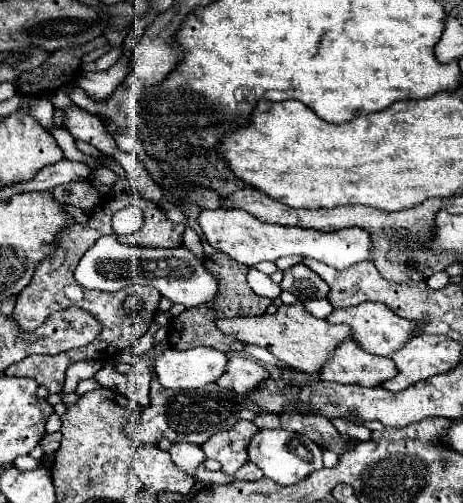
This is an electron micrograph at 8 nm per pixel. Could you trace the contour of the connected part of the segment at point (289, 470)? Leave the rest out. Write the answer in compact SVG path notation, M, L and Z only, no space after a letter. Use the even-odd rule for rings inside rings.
M260 429L248 443L248 459L254 465L258 465L268 479L272 479L272 481L276 481L280 485L298 483L304 477L308 477L312 471L322 469L322 449L314 441L310 441L308 437L300 437L300 435L284 431L284 429ZM292 439L294 439L294 445L292 445ZM298 445L304 445L310 451L310 461L300 459L296 455Z

